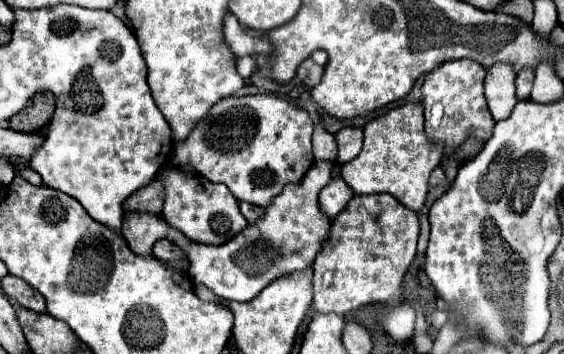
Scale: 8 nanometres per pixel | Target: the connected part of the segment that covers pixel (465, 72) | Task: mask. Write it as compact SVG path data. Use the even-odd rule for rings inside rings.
M470 59L447 61L425 75L423 83L425 131L431 141L445 145L445 157L451 155L465 141L467 135L475 135L481 141L487 141L491 137L495 121L487 109L487 101L483 95L483 79L485 69Z

